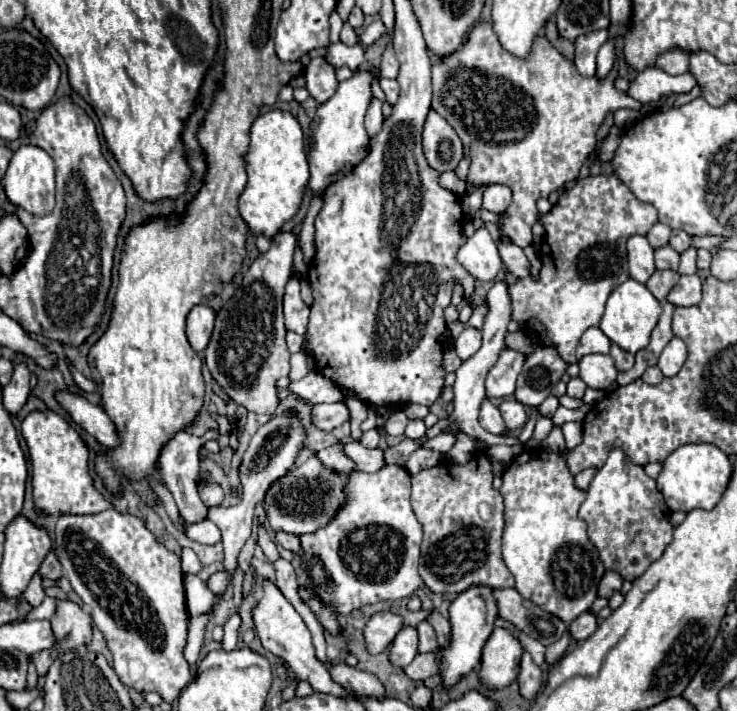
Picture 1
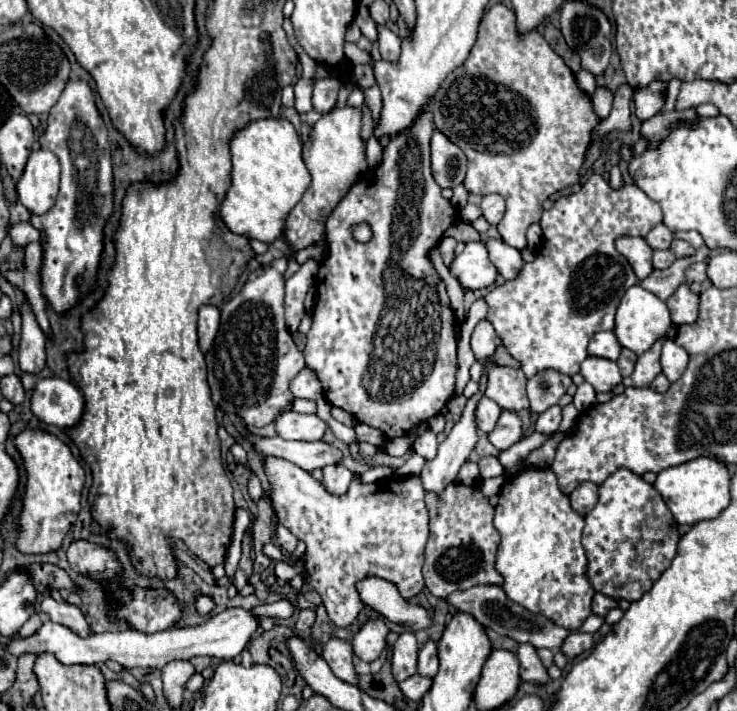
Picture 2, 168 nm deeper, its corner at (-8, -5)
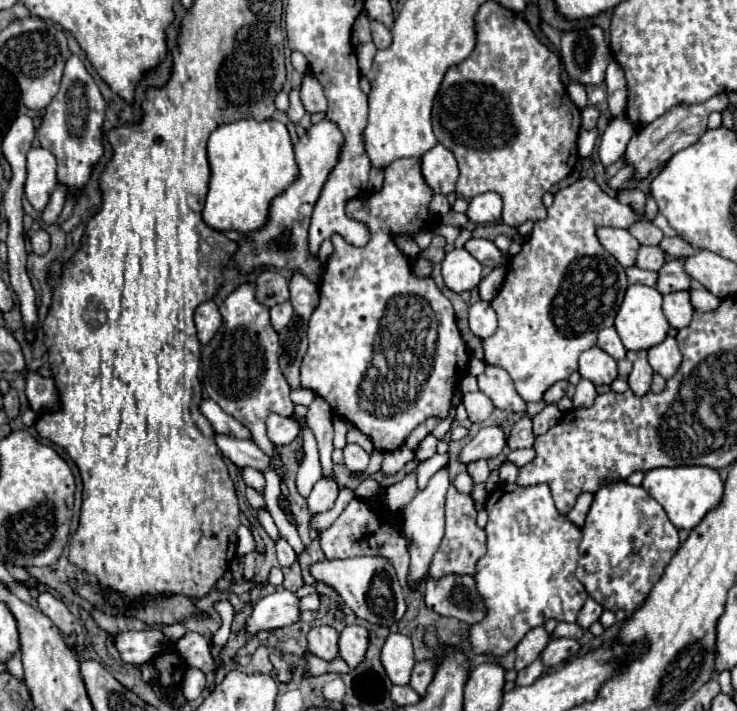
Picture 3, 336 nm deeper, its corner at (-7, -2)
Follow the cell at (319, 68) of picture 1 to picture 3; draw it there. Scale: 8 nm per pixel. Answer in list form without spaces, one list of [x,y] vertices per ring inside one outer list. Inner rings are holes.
[[[307,74],[303,78],[299,94],[301,94],[301,102],[303,102],[303,106],[305,106],[305,110],[309,114],[327,110],[327,96],[323,92],[323,86],[311,74]]]

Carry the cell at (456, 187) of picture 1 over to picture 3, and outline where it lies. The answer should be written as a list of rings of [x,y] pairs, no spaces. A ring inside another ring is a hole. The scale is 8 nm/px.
[[[435,194],[431,198],[431,204],[429,204],[431,216],[447,216],[449,210],[451,210],[451,206],[449,206],[449,202],[447,202],[447,198],[443,194]]]

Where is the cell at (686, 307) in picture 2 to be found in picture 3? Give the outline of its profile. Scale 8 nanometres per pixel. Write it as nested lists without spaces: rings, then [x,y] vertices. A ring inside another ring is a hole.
[[[681,290],[681,292],[665,294],[663,296],[663,312],[665,312],[669,324],[675,330],[681,330],[681,328],[689,326],[691,316],[695,312],[695,308],[691,304],[691,298],[689,298],[689,292]]]

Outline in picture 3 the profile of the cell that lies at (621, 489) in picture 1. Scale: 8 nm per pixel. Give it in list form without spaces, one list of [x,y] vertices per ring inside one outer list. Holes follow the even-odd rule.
[[[615,482],[615,484],[599,488],[593,498],[591,510],[583,526],[583,540],[579,544],[581,558],[579,558],[575,576],[585,586],[587,594],[593,600],[597,600],[597,604],[601,604],[605,610],[619,608],[631,614],[649,596],[651,588],[663,576],[665,566],[671,562],[677,550],[679,550],[677,528],[669,522],[665,510],[641,486],[631,486],[627,482]]]

